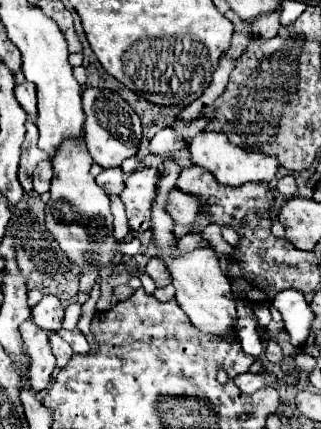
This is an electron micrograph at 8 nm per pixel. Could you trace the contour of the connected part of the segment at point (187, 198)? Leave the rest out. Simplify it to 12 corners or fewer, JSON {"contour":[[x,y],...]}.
{"contour":[[174,191],[170,213],[178,225],[192,225],[200,201],[186,191]]}

